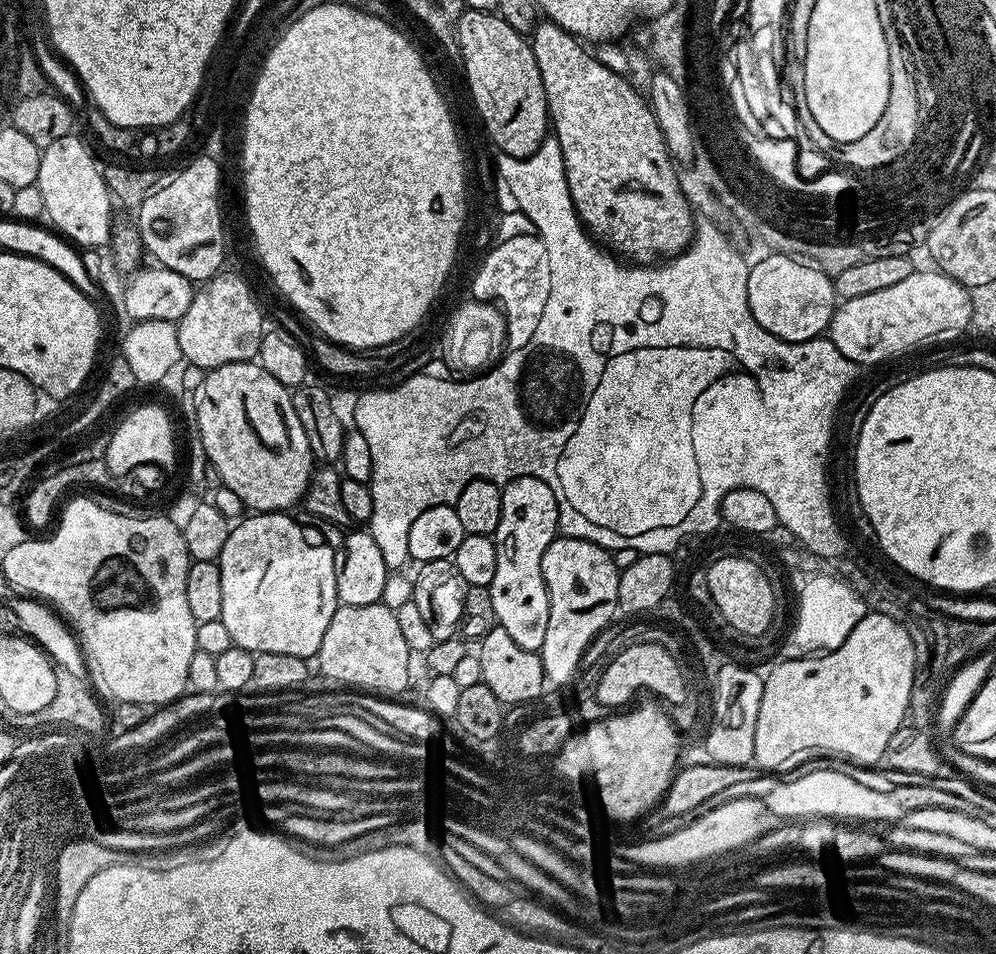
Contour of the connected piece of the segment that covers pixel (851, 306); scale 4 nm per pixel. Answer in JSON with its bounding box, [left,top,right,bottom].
[826,270,972,366]

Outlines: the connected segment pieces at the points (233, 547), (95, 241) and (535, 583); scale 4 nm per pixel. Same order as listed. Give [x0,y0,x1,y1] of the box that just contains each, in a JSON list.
[[218,511,338,658],[35,134,114,249],[490,476,560,653]]

